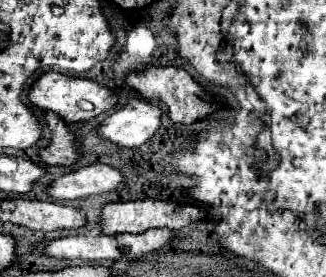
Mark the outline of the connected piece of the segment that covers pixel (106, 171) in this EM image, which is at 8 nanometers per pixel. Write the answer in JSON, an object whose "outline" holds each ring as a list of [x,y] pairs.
{"outline":[[[87,165],[77,171],[65,173],[57,181],[49,185],[49,195],[59,201],[71,201],[71,199],[85,199],[91,195],[111,193],[117,191],[125,183],[125,177],[119,169],[111,165]]]}

